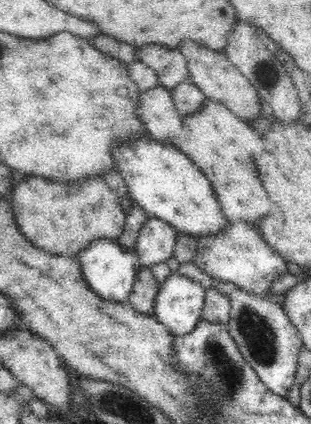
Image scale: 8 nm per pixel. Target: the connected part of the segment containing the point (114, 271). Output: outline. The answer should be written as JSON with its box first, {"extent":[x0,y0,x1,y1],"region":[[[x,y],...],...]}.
{"extent":[77,239,142,302],"region":[[[97,239],[77,254],[80,268],[87,285],[102,299],[112,302],[127,302],[132,285],[142,267],[137,254],[127,247],[119,246],[116,239]]]}

